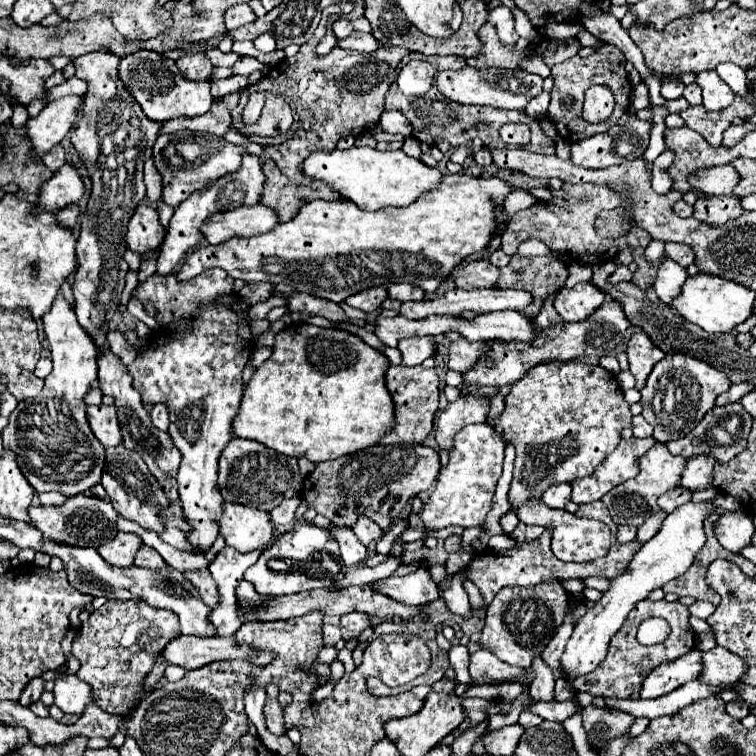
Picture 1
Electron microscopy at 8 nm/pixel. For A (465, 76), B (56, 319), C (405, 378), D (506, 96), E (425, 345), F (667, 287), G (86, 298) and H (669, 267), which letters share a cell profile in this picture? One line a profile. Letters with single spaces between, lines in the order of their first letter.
A D
B
C
E
F H
G

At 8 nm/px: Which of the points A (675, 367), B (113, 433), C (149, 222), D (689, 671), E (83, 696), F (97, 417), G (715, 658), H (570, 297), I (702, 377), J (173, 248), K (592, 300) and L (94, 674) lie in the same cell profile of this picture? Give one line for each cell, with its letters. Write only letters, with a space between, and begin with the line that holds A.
A I
B F
C
D
E
G
H K
J
L

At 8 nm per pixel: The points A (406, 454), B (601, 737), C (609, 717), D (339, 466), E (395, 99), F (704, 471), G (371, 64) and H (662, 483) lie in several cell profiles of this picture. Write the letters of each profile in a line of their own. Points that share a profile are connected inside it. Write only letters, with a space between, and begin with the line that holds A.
A D
B C
E
F
G
H

